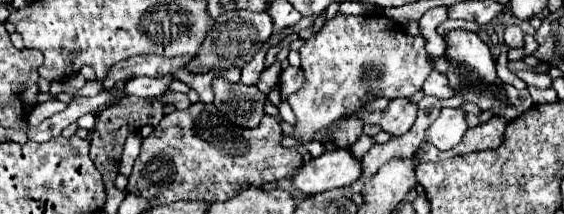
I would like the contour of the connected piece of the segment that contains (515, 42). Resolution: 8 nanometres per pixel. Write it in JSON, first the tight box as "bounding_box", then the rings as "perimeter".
{"bounding_box":[505,25,525,49],"perimeter":[[[517,25],[507,27],[507,29],[505,29],[505,43],[507,43],[507,47],[521,49],[521,47],[525,45],[525,41],[523,41],[523,31],[521,31]]]}

